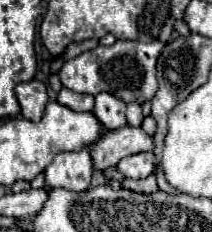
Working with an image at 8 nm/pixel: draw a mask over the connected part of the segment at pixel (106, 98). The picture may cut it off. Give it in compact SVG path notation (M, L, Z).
M99 93L95 95L95 109L93 115L99 119L99 123L107 129L107 131L115 131L127 125L125 119L125 103L117 97L113 97L111 93Z

